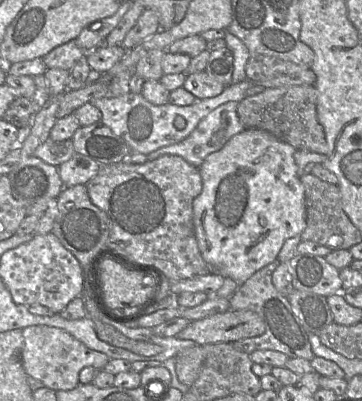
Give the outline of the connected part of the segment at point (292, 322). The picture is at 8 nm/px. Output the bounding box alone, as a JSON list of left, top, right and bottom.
[230,259,315,361]

